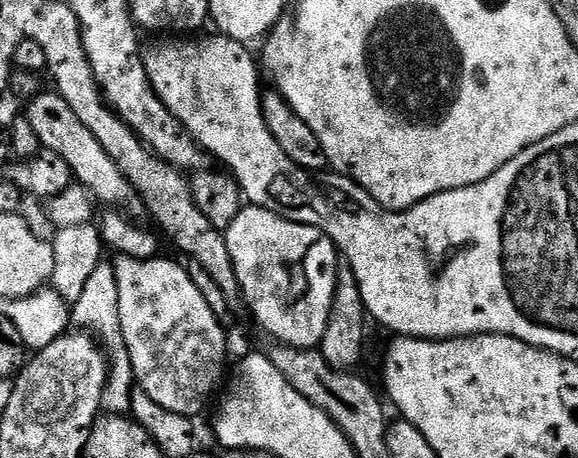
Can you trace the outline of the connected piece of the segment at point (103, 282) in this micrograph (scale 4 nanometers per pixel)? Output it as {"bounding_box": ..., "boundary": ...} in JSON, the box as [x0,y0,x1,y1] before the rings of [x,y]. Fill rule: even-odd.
{"bounding_box":[70,261,135,414],"boundary":[[[102,261],[96,269],[94,269],[92,276],[89,277],[88,282],[84,285],[84,293],[82,293],[80,299],[73,304],[70,319],[77,328],[94,332],[103,341],[103,344],[106,347],[108,345],[115,350],[115,352],[111,352],[110,355],[109,377],[107,387],[103,391],[102,409],[107,414],[127,414],[131,407],[131,393],[135,384],[135,379],[129,351],[124,346],[124,335],[121,331],[121,321],[119,319],[118,285],[116,281],[115,269],[111,262]]]}

